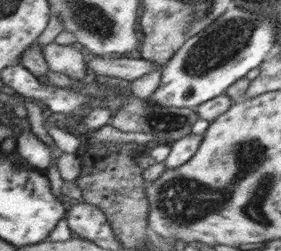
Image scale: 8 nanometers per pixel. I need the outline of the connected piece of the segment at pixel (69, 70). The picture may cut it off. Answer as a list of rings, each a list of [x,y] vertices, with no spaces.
[[[53,41],[47,46],[43,45],[42,53],[53,72],[59,72],[78,81],[86,76],[83,50],[78,50],[72,45],[59,45]]]

